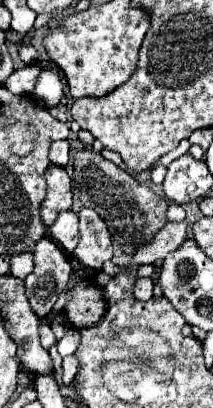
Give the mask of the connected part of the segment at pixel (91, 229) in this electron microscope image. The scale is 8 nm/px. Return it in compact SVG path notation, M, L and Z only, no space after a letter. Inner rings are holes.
M83 207L79 211L81 221L81 241L73 255L87 267L101 271L101 265L113 257L113 241L103 219L93 211Z

